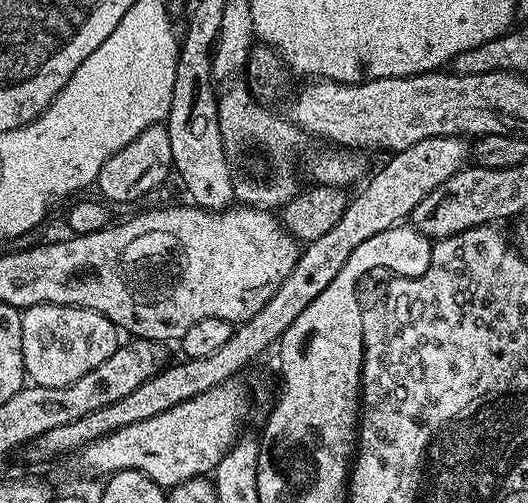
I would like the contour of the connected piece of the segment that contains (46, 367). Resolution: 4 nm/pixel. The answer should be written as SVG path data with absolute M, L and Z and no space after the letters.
M37 304L26 307L22 311L21 320L21 352L26 377L36 386L61 388L73 384L73 380L81 380L85 372L93 372L97 364L105 364L109 356L121 345L120 331L101 312L93 312L80 306L54 306L53 304Z

